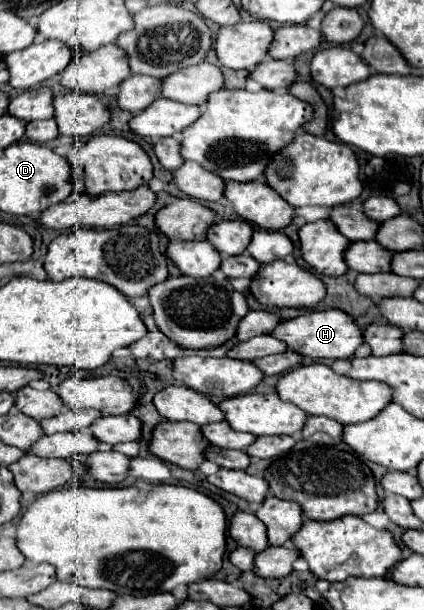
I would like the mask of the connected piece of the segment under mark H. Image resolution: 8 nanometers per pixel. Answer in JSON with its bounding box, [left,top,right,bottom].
[273,308,363,360]

